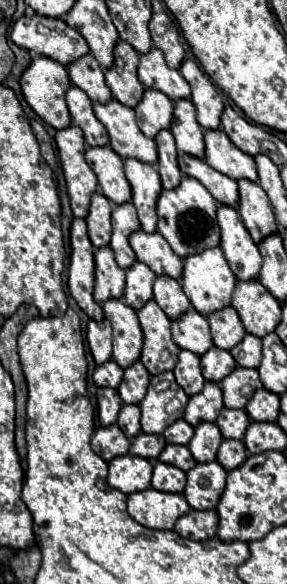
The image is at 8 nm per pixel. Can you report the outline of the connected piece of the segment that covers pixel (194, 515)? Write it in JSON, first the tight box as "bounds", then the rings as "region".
{"bounds":[174,510,218,540],"region":[[[190,510],[178,518],[174,530],[190,540],[210,540],[218,532],[218,514],[214,510]]]}

